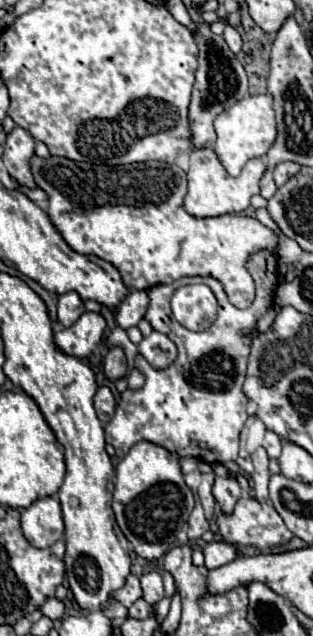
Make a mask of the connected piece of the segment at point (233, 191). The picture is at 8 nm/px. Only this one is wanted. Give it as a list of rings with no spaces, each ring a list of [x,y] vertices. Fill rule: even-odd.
[[[212,147],[192,149],[188,153],[190,169],[188,169],[188,193],[184,199],[184,207],[194,217],[216,217],[224,213],[240,213],[250,205],[250,197],[258,193],[258,181],[266,171],[266,163],[262,159],[250,159],[238,177],[230,177],[222,163],[218,161]]]

